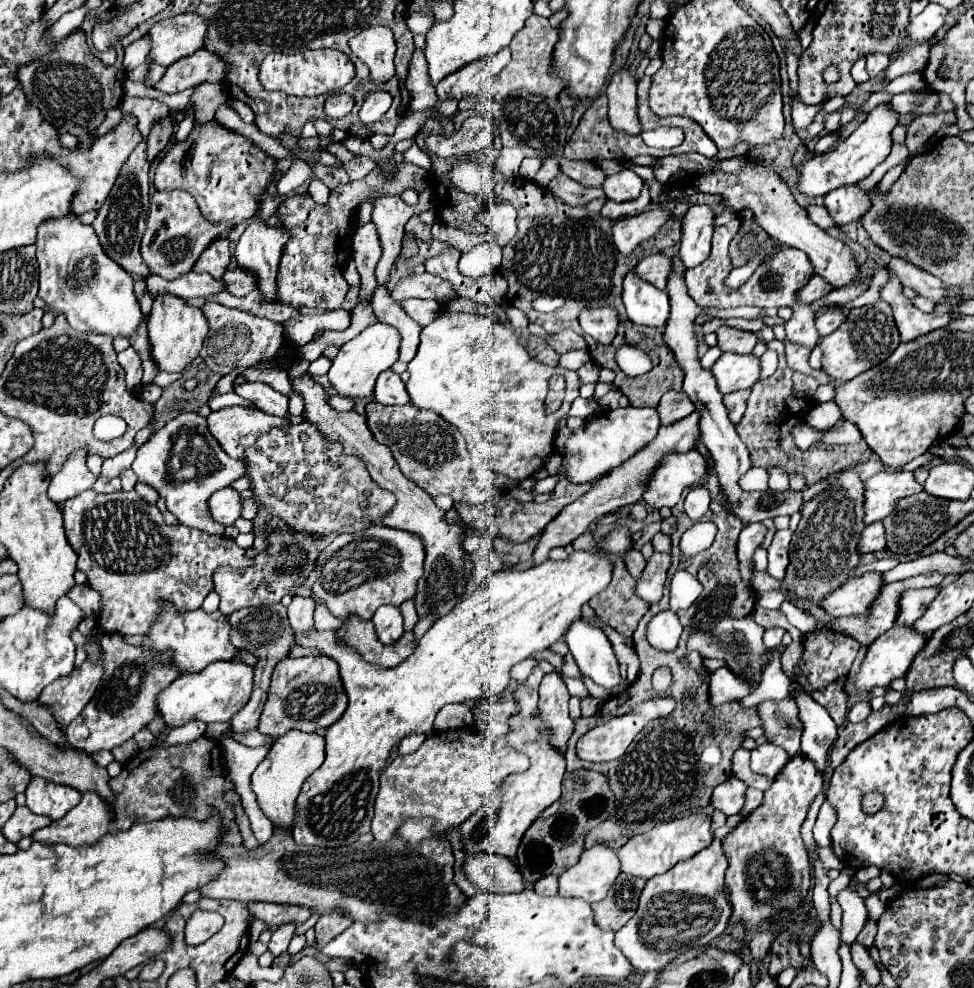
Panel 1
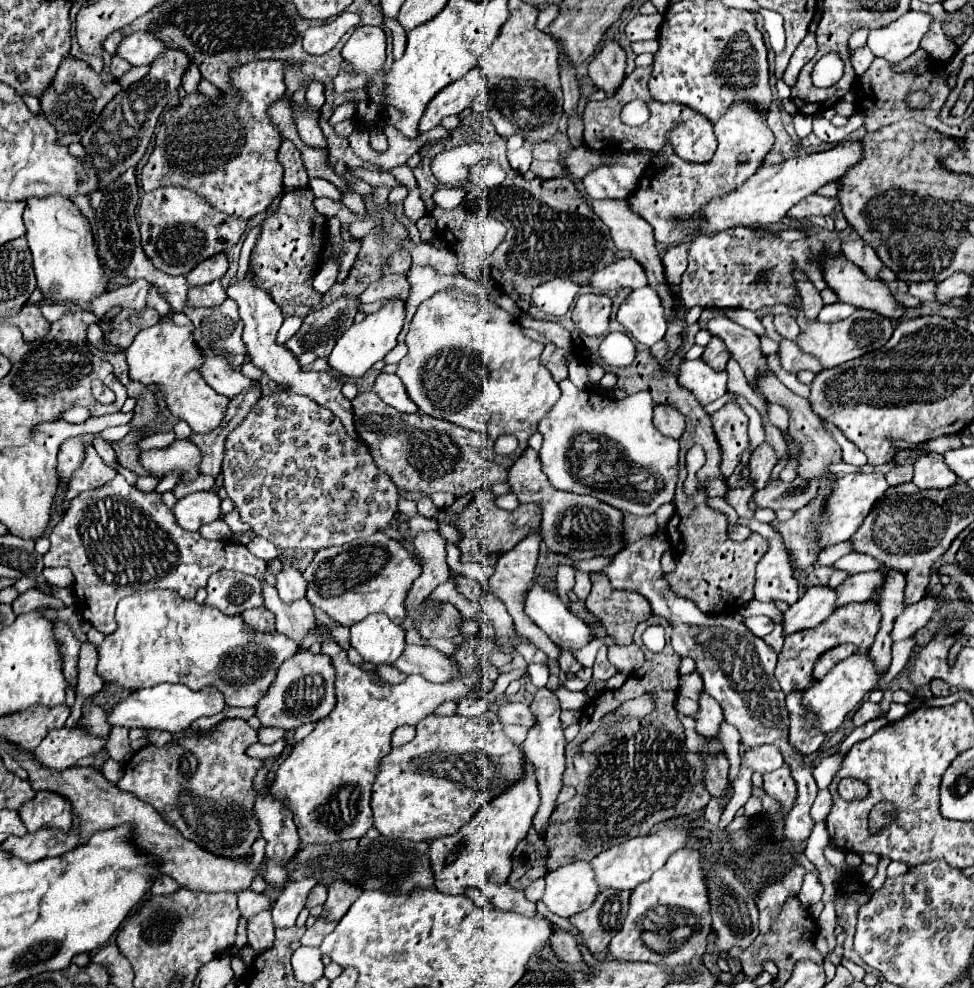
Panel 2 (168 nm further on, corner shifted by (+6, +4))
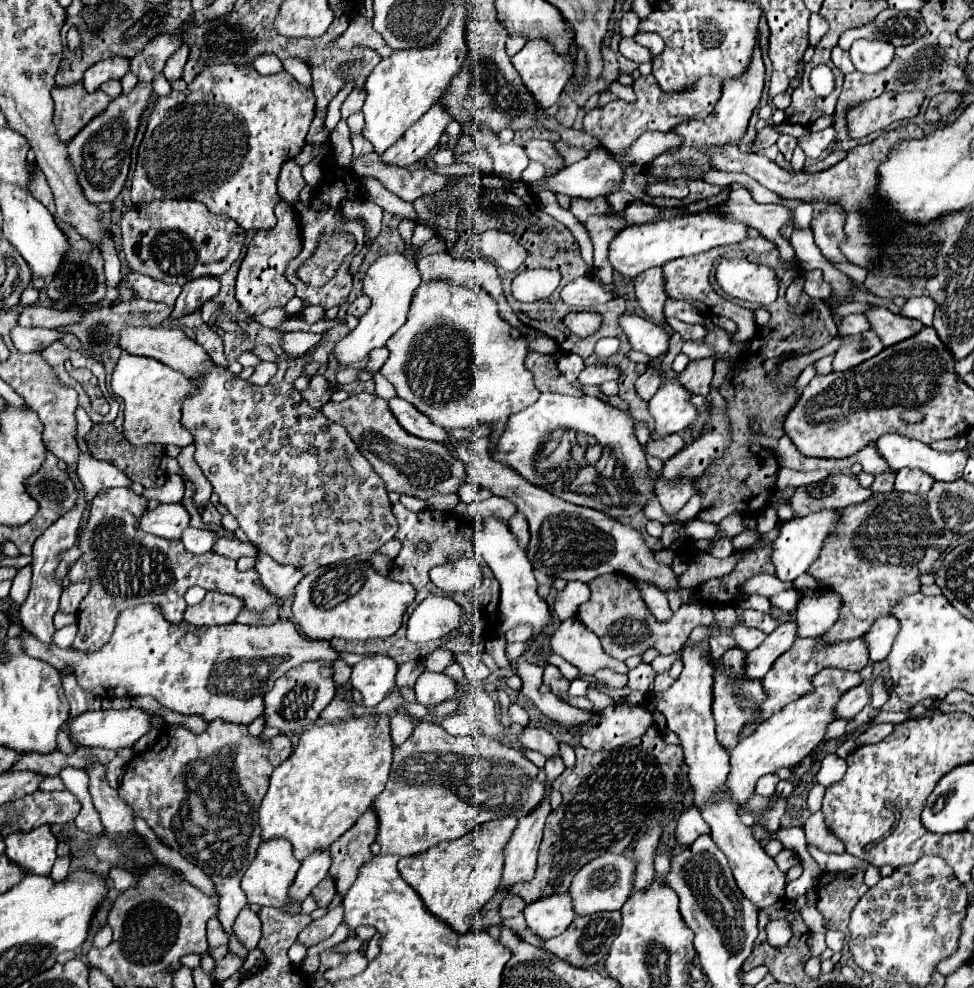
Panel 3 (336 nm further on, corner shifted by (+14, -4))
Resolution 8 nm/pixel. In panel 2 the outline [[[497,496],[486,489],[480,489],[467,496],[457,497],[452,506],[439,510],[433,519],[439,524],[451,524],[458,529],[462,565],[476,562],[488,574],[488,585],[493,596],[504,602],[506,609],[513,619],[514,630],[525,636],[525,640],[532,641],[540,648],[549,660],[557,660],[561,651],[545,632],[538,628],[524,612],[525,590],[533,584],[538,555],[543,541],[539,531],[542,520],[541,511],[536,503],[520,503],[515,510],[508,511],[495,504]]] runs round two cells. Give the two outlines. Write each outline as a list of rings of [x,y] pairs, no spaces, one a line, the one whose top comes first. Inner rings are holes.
[[[480,489],[467,496],[457,497],[452,506],[439,510],[433,519],[439,524],[451,524],[458,529],[462,565],[476,562],[485,570],[486,574],[493,573],[496,560],[521,542],[528,533],[539,529],[542,520],[541,511],[536,503],[520,503],[515,510],[508,511],[495,504],[497,496],[486,489]]]
[[[532,531],[517,544],[513,550],[504,553],[496,560],[493,573],[488,574],[488,585],[493,596],[497,596],[499,600],[504,602],[506,609],[513,619],[514,630],[520,633],[521,636],[525,636],[525,640],[532,641],[537,648],[540,648],[549,660],[557,660],[560,657],[561,651],[559,646],[554,644],[545,632],[538,628],[524,612],[524,597],[525,590],[533,584],[535,578],[535,568],[537,568],[538,555],[540,554],[542,542],[541,531]]]

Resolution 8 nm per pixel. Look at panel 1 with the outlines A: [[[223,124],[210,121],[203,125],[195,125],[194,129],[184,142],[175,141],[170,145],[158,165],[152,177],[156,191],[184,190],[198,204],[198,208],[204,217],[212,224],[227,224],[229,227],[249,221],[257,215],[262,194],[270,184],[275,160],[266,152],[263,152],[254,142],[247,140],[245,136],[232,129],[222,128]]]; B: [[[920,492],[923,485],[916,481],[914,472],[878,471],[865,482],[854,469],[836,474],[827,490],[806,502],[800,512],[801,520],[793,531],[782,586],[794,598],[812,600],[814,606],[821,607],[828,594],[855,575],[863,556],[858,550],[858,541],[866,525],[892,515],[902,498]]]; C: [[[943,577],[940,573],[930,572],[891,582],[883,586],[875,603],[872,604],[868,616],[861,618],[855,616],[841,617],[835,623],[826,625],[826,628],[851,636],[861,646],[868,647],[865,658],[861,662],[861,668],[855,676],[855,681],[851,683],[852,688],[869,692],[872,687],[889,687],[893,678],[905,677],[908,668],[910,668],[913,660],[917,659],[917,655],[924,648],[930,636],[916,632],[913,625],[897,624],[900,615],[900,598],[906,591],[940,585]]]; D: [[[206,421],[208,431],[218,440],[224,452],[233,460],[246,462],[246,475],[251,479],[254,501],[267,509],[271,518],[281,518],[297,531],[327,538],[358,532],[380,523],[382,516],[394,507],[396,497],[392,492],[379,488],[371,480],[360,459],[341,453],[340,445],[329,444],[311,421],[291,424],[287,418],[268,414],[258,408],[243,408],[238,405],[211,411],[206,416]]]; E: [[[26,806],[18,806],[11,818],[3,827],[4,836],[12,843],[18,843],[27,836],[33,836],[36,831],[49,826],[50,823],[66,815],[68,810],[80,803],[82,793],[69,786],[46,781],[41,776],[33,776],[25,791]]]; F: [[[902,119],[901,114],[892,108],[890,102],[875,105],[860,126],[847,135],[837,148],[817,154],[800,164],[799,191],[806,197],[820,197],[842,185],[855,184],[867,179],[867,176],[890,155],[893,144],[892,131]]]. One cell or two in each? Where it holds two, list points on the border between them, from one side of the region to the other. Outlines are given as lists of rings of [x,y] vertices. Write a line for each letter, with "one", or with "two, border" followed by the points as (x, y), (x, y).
A: one
B: two, border (864, 482), (863, 522), (865, 525)
C: two, border (896, 623), (881, 633), (868, 647)
D: two, border (290, 425), (274, 427), (264, 433), (245, 452), (245, 460)
E: two, border (26, 806), (34, 812), (47, 815), (52, 821)
F: one

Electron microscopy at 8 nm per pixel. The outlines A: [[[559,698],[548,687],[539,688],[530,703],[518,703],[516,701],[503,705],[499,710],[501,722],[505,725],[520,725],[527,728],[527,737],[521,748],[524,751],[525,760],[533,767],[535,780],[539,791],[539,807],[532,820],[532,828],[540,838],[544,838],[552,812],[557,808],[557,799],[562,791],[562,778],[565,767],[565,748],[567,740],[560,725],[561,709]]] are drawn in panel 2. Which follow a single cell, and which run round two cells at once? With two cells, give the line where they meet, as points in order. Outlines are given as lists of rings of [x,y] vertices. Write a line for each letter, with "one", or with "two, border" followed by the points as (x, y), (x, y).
A: two, border (530, 703), (529, 707), (536, 723), (529, 731)

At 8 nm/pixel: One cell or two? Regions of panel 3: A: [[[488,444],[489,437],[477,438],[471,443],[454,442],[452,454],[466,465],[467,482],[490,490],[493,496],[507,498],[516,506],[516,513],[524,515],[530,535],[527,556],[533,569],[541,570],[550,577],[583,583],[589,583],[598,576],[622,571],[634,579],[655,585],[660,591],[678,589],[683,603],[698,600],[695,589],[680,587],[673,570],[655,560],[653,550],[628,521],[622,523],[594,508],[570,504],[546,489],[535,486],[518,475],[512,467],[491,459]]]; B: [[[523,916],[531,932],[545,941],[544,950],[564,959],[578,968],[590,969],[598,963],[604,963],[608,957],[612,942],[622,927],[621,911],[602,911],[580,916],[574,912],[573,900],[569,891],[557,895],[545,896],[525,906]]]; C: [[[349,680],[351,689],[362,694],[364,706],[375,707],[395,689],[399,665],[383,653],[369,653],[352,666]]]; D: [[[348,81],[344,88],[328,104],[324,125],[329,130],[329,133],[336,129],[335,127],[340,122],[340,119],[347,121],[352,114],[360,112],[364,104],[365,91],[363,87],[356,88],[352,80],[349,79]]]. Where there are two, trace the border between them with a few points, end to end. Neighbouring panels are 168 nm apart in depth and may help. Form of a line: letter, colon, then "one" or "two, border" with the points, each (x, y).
A: one
B: two, border (577, 915), (563, 931), (545, 941)
C: one
D: two, border (355, 88), (346, 96), (339, 108), (341, 119)

